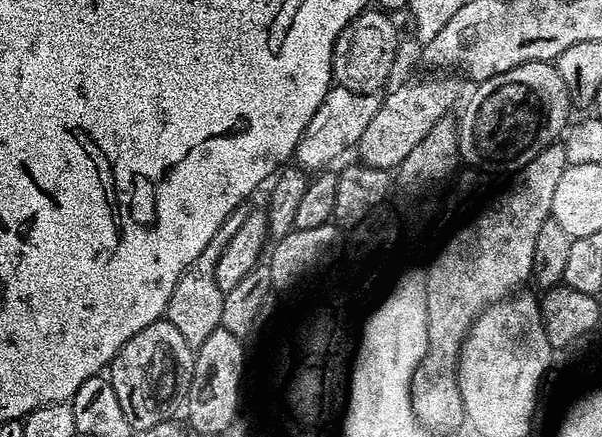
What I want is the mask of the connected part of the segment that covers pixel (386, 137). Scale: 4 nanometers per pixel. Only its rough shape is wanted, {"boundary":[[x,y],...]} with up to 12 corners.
{"boundary":[[444,70],[381,99],[359,163],[399,169],[461,99]]}

